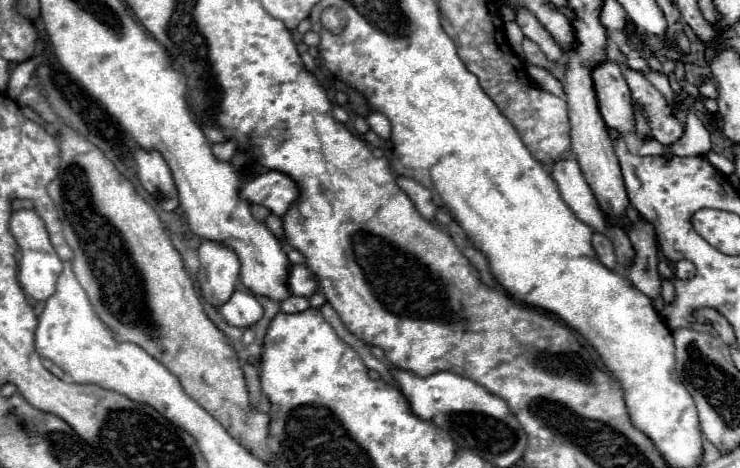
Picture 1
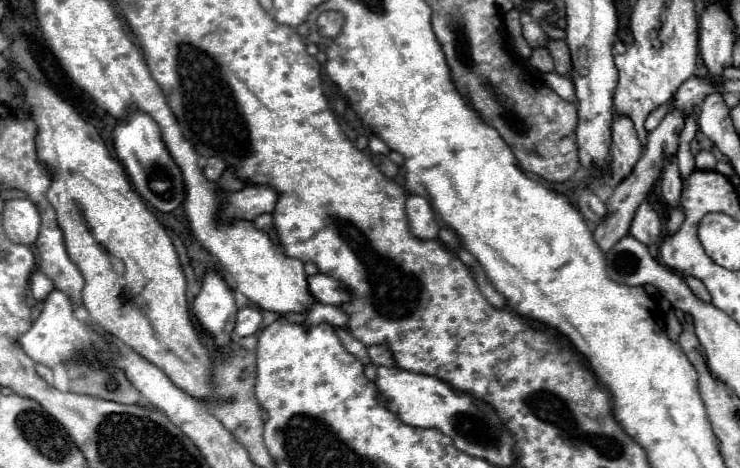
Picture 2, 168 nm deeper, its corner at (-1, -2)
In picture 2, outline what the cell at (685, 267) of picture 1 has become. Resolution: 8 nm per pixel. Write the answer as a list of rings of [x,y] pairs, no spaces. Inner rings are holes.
[[[687,277],[687,279],[685,279],[685,283],[689,285],[689,289],[693,291],[693,295],[695,295],[695,297],[699,297],[699,299],[701,299],[701,301],[705,301],[705,303],[709,303],[709,301],[711,301],[711,295],[707,293],[705,285],[703,285],[699,279],[695,279],[695,277]]]

